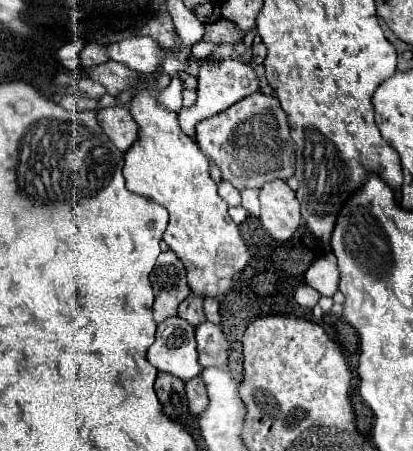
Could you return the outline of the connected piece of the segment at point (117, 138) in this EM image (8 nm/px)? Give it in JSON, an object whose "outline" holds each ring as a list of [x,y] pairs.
{"outline":[[[104,107],[96,109],[96,119],[108,139],[124,153],[138,139],[138,125],[130,117],[126,107]]]}

